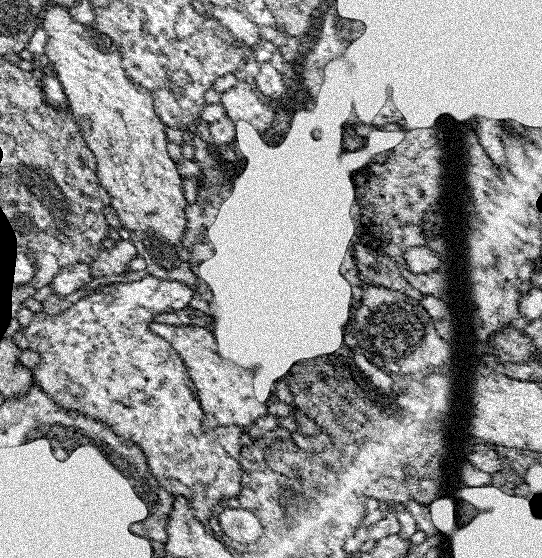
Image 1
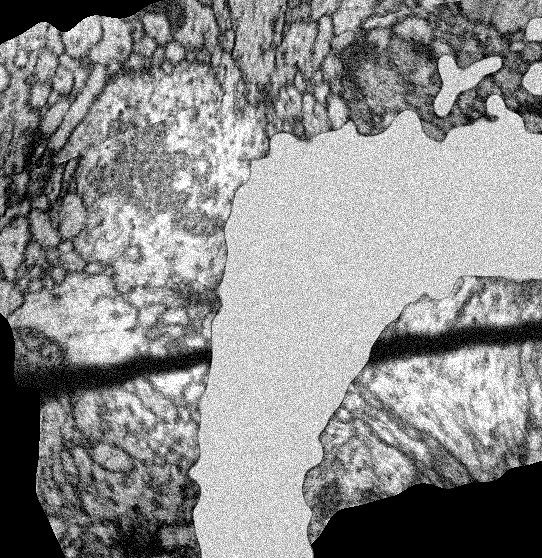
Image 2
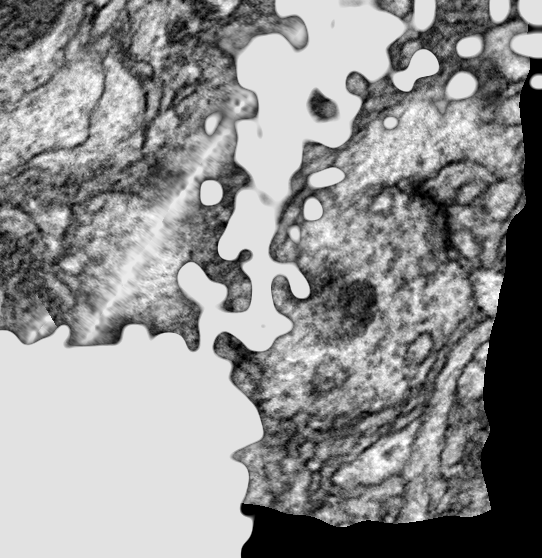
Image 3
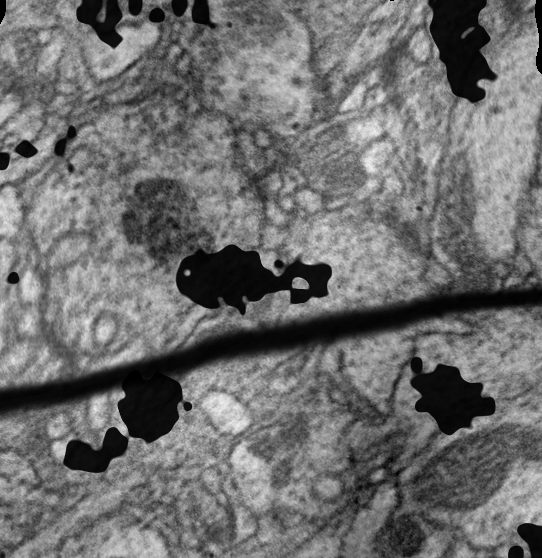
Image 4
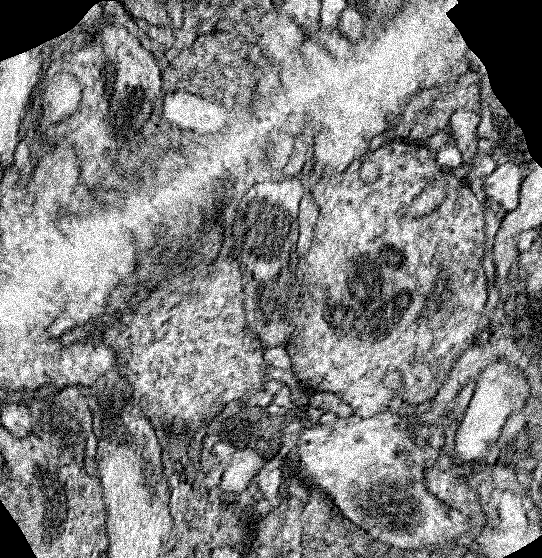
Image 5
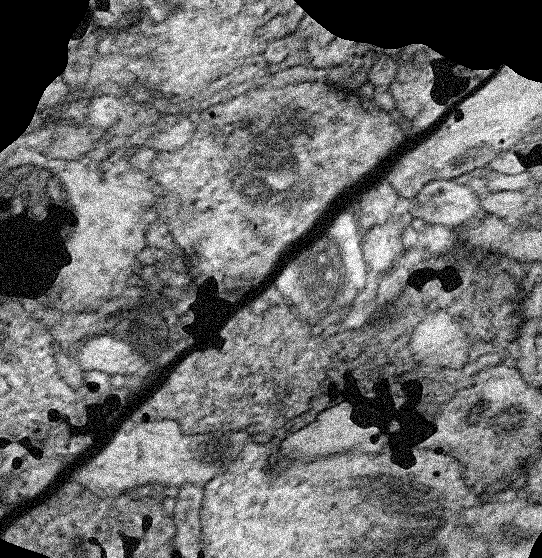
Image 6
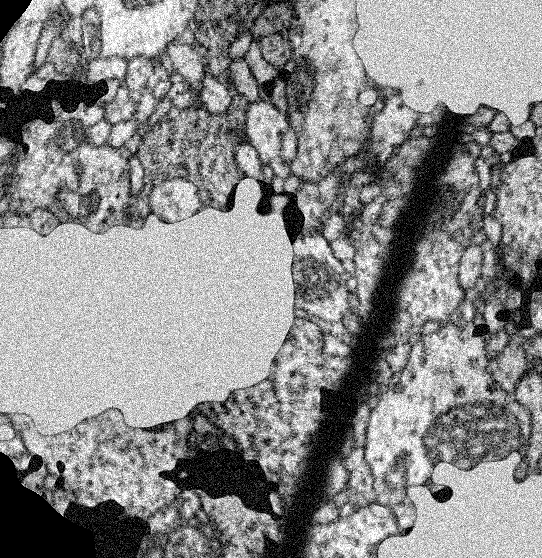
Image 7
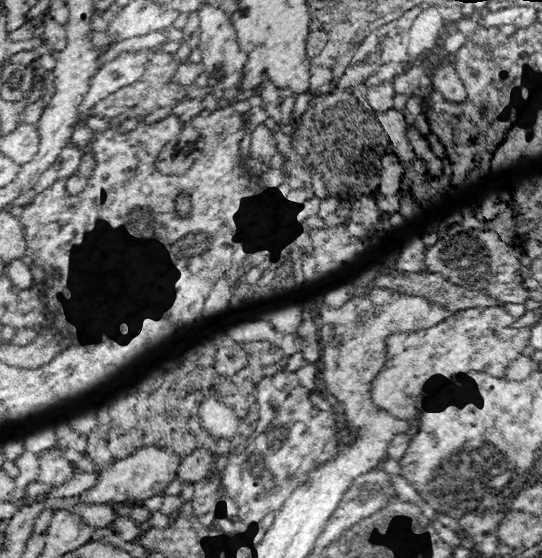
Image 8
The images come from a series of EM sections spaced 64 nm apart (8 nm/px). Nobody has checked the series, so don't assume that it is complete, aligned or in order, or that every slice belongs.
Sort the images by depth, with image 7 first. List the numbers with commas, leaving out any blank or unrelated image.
7, 6, 2, 1, 5, 4, 3, 8

